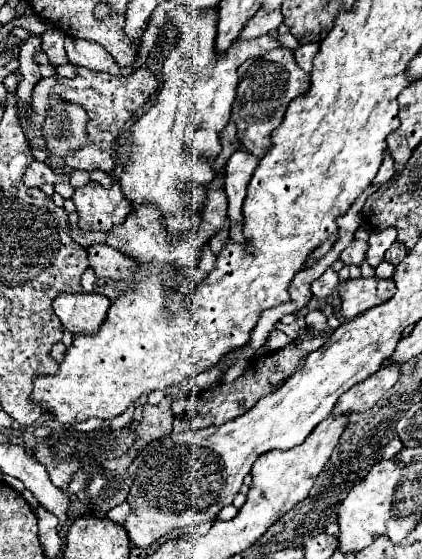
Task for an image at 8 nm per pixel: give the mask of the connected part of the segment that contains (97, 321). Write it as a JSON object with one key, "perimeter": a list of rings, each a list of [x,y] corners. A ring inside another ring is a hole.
{"perimeter":[[[60,292],[54,298],[54,312],[62,320],[64,330],[76,334],[94,334],[106,320],[110,298],[104,294],[70,294]]]}

